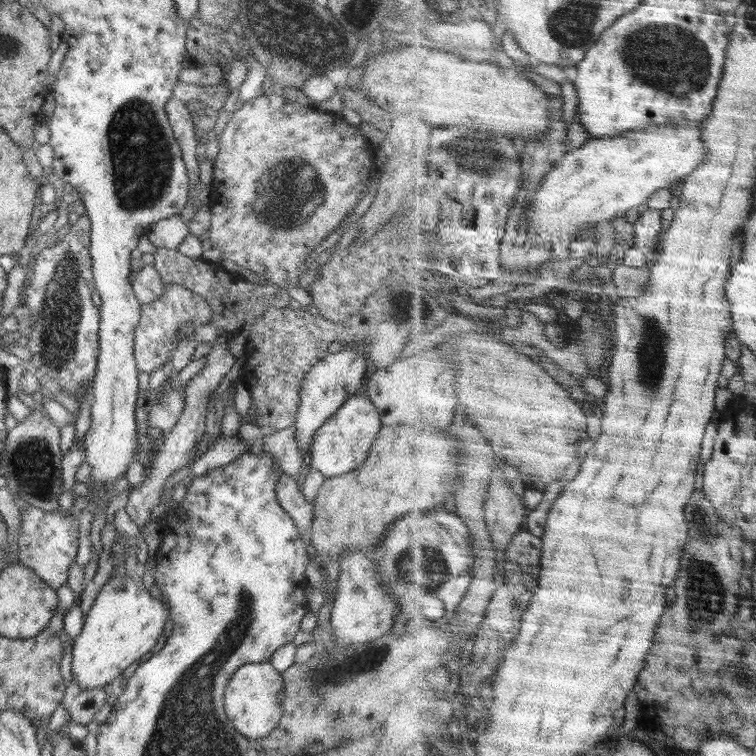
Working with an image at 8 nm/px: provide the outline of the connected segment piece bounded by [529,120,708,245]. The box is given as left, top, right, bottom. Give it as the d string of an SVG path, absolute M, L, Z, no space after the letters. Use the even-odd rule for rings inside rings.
M689 120L688 122L673 122L666 127L651 126L650 128L641 128L634 132L627 132L626 134L619 134L618 136L608 137L604 139L590 139L579 149L570 151L557 165L550 174L546 175L546 178L542 181L541 189L536 193L534 197L532 208L529 210L529 232L534 232L534 236L538 236L538 240L544 240L544 242L553 242L554 245L562 243L574 242L579 234L590 226L596 226L597 224L603 224L604 222L610 222L616 220L620 216L625 216L628 210L632 208L638 208L642 204L646 204L652 197L662 188L670 188L672 184L677 182L685 182L688 177L692 176L696 172L697 168L704 166L702 162L707 159L708 148L702 140L702 120Z

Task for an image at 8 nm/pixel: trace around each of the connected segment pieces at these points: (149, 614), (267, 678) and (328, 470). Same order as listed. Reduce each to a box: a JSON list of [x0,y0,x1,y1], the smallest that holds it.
[[71,578,170,689],[223,662,284,738],[308,394,382,478]]

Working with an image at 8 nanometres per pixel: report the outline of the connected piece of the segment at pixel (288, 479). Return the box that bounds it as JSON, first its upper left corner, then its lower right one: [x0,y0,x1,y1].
[276,472,313,530]

